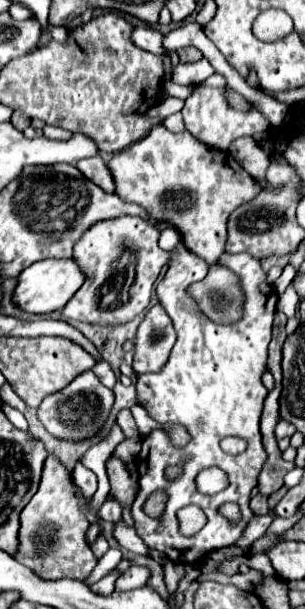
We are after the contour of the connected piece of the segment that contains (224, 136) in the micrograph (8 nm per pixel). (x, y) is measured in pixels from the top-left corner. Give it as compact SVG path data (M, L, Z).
M199 88L195 90L181 110L185 128L199 141L222 150L222 146L230 145L238 136L252 136L256 132L267 132L269 126L263 124L263 116L253 108L251 112L237 112L225 104L221 88Z

